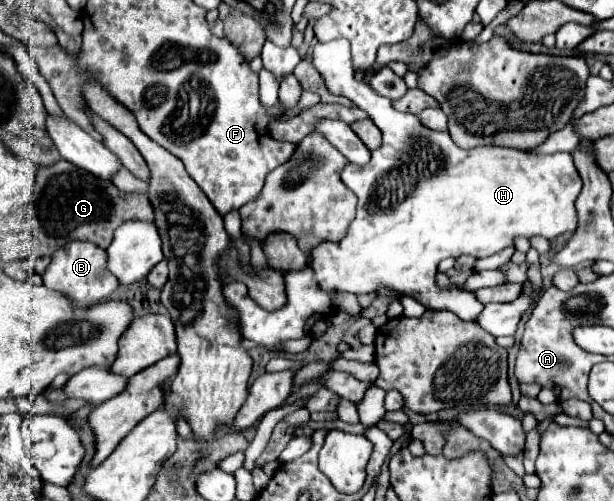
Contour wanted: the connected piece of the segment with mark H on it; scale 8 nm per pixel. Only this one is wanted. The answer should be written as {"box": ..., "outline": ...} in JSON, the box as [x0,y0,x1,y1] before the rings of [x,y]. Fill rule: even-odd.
{"box":[223,39,581,353],"outline":[[[345,39],[317,43],[313,49],[313,65],[323,75],[327,89],[335,95],[349,97],[357,107],[369,113],[371,121],[381,129],[383,143],[379,149],[371,153],[371,161],[363,167],[345,165],[341,171],[341,181],[347,189],[351,189],[357,199],[357,217],[349,225],[347,235],[341,241],[323,241],[311,251],[309,263],[299,271],[283,271],[285,287],[287,287],[287,303],[277,311],[265,311],[253,303],[247,295],[245,283],[227,283],[223,285],[225,301],[237,311],[239,333],[243,339],[255,341],[265,349],[275,349],[283,353],[283,343],[289,339],[303,339],[311,333],[311,327],[333,313],[335,293],[353,293],[353,295],[369,295],[379,289],[389,289],[399,295],[413,297],[425,309],[431,311],[453,311],[465,321],[475,321],[481,313],[481,303],[473,292],[460,288],[443,289],[435,281],[437,265],[445,257],[473,255],[473,257],[489,257],[509,245],[513,245],[513,237],[523,235],[543,235],[545,239],[553,239],[557,235],[573,233],[577,223],[575,219],[575,199],[581,191],[581,177],[573,165],[573,157],[569,153],[555,155],[531,155],[519,149],[507,147],[473,147],[461,149],[453,143],[447,131],[431,131],[419,123],[419,119],[411,113],[401,113],[393,109],[391,99],[379,95],[369,83],[355,81],[351,51]],[[399,189],[405,193],[403,201],[399,201]]]}

